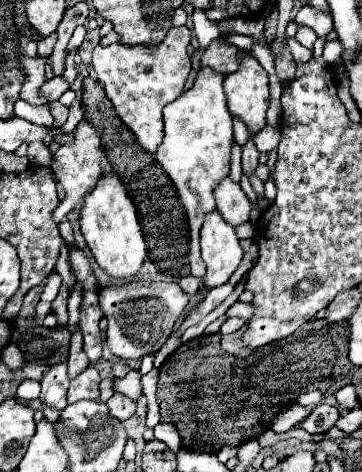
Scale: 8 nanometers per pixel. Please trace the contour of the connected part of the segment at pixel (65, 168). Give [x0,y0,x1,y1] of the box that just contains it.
[51,120,101,224]

